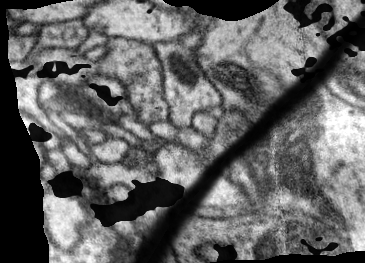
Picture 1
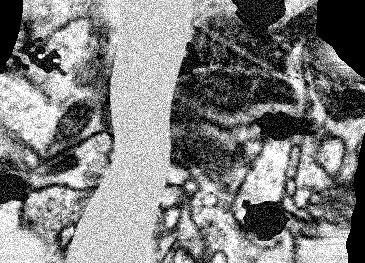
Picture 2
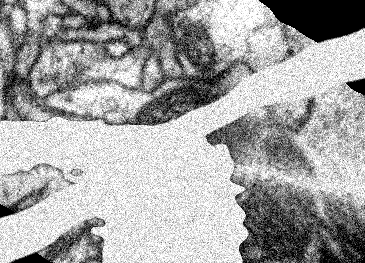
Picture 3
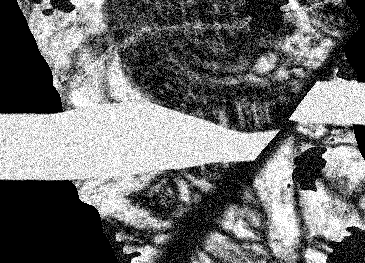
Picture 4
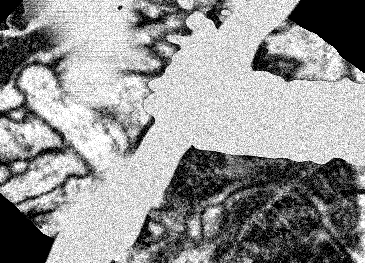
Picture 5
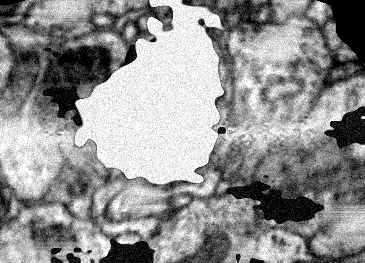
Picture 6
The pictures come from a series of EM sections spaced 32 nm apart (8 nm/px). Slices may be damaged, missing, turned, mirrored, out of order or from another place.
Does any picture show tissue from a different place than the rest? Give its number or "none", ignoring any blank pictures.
6

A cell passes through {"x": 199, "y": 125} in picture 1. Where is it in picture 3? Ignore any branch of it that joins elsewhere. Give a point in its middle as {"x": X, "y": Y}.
{"x": 153, "y": 70}

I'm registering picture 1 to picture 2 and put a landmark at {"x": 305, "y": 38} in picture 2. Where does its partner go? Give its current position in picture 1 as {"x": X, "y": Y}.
{"x": 319, "y": 220}

